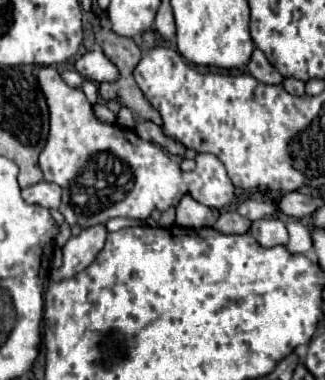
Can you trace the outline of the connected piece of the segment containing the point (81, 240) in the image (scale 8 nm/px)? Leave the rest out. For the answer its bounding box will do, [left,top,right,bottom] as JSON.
[51,224,107,280]

